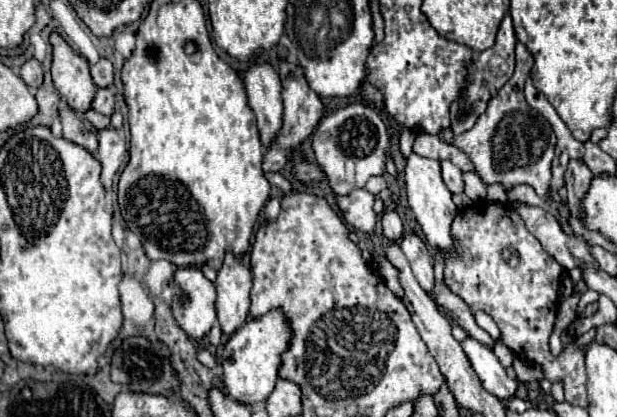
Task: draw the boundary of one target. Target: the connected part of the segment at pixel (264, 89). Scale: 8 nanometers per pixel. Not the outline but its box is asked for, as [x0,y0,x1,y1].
[244,62,282,146]

